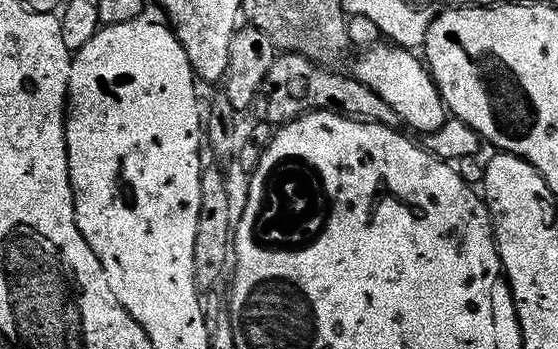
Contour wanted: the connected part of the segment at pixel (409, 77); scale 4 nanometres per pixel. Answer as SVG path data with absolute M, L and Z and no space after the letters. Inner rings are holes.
M380 44L362 55L360 62L353 70L354 77L361 84L368 86L393 112L397 112L400 123L408 131L416 130L420 136L436 134L449 121L447 104L438 84L431 76L431 71L418 58L419 54L410 49L403 49L394 44Z

